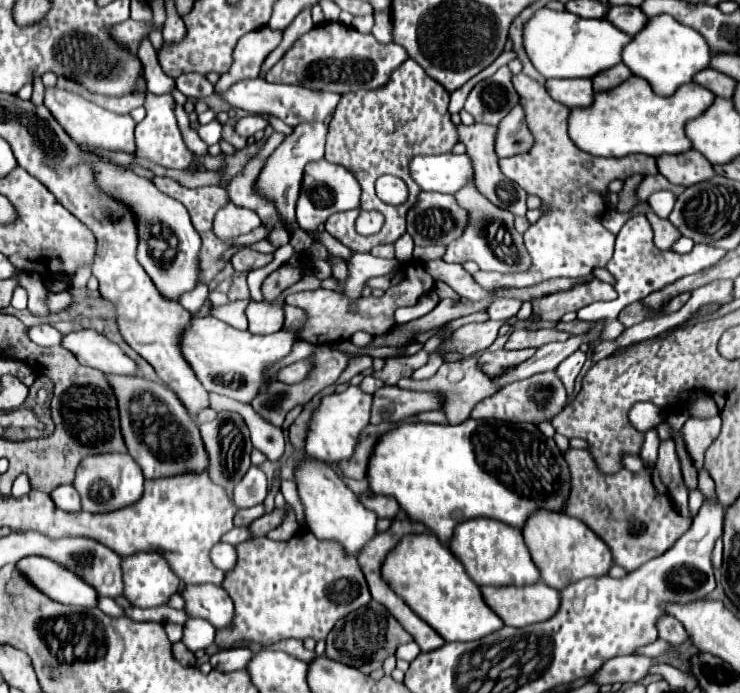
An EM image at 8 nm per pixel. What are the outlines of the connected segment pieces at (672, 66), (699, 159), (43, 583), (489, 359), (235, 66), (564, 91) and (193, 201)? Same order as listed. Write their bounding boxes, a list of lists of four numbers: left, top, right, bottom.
[[622,15,710,97],[656,151,716,185],[18,555,100,609],[478,349,536,377],[216,27,280,91],[546,79,594,109],[150,177,230,233]]

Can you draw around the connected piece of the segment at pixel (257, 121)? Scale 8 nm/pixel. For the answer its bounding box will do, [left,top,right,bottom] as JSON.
[236,115,268,137]

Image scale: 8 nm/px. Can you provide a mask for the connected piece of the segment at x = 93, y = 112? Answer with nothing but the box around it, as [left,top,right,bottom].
[44,85,136,153]

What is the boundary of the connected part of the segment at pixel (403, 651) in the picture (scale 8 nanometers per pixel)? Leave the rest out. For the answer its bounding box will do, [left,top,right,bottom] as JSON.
[396,641,420,661]

